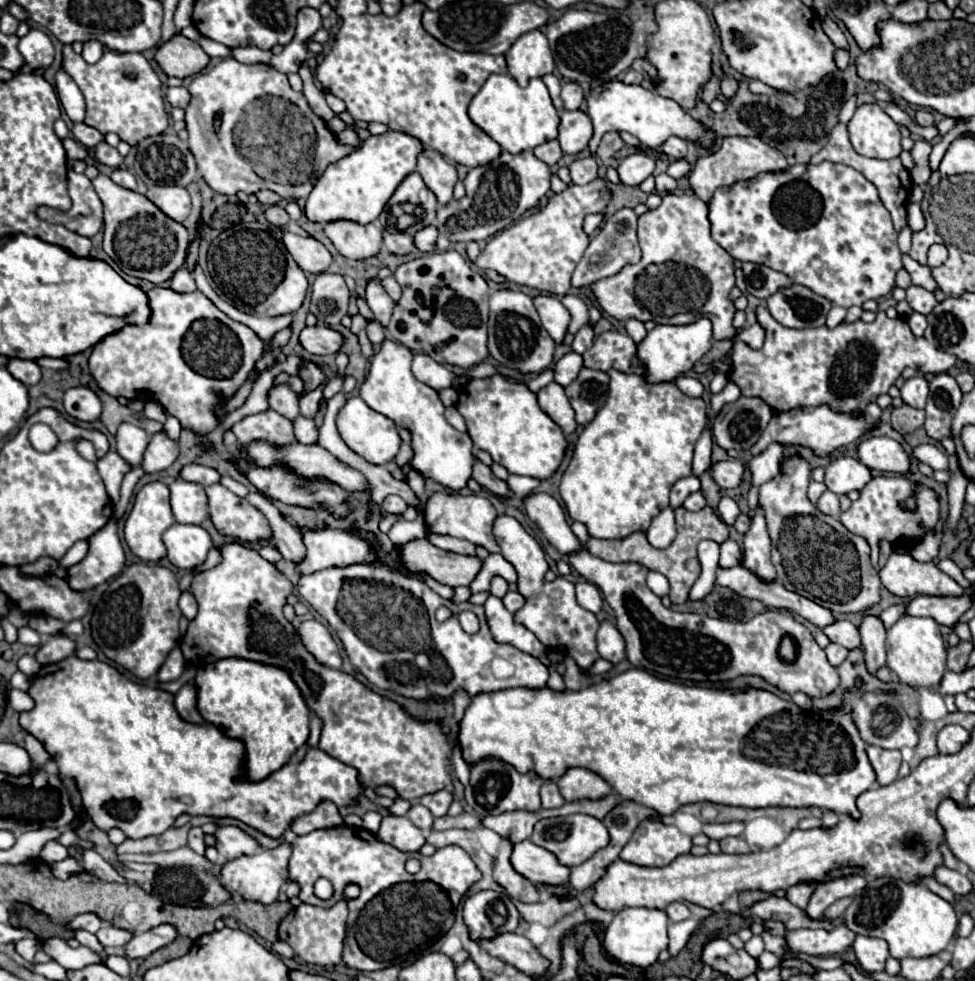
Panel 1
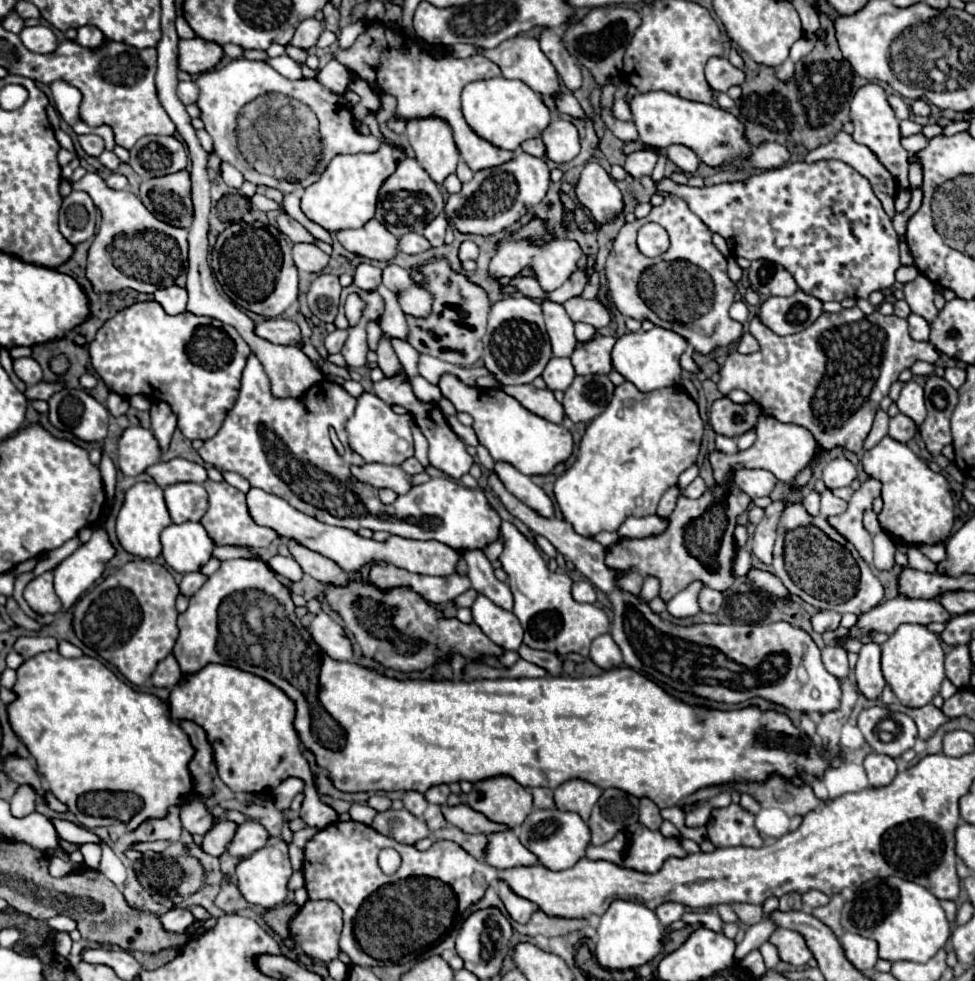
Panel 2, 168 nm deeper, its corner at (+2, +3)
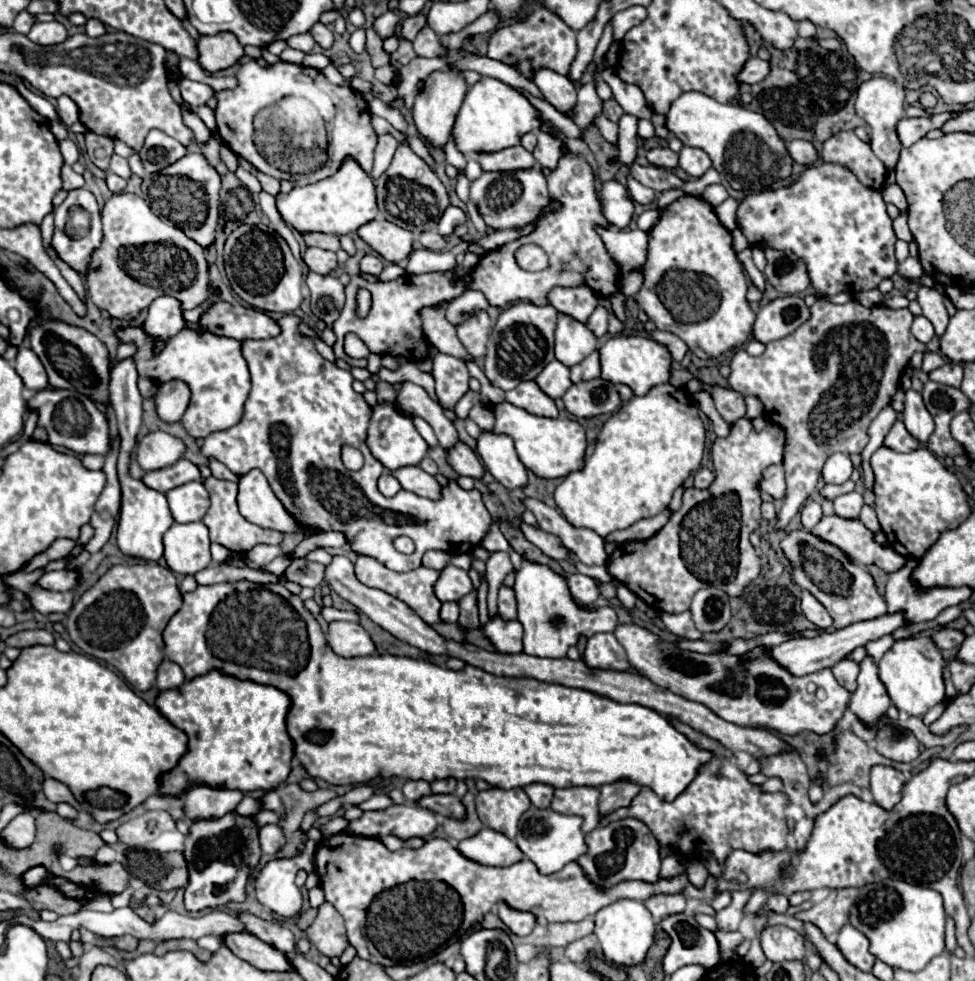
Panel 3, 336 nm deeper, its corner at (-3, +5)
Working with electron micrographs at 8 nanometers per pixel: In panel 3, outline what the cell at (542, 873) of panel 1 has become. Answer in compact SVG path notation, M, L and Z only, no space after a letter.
M483 828L483 832L471 836L471 840L461 840L455 848L465 858L483 866L509 866L523 858L513 840L491 828Z

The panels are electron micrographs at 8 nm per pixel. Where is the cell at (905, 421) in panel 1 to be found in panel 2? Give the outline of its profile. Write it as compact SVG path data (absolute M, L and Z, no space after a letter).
M902 412L896 414L894 418L890 418L890 432L888 434L898 442L912 440L916 430L918 430L916 422L912 418L906 418L906 414L902 414Z

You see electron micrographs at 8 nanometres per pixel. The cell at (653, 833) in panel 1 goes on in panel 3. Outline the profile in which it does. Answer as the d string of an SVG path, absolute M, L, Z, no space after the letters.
M625 818L607 826L597 826L589 834L585 834L585 844L587 852L579 856L577 864L583 868L583 872L587 872L587 878L599 888L613 888L623 880L655 882L659 876L659 842L651 834L651 830L635 818Z

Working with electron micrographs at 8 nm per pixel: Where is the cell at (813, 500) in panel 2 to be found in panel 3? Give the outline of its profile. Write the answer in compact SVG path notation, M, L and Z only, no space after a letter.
M807 502L801 510L801 524L805 530L811 530L819 520L821 520L821 504L819 502Z

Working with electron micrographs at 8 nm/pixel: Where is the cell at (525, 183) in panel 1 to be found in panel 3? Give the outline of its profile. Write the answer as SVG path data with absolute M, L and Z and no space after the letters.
M541 168L513 172L483 172L481 178L471 182L471 200L477 204L485 224L493 230L525 228L533 224L539 218L541 210L551 202L547 180L541 174Z

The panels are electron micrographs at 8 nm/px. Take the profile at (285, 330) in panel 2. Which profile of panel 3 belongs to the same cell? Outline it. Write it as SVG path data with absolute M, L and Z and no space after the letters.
M217 300L205 308L203 316L199 318L199 326L207 328L207 332L215 332L217 336L235 340L271 338L281 332L277 322L267 314L241 304L233 306L225 300Z

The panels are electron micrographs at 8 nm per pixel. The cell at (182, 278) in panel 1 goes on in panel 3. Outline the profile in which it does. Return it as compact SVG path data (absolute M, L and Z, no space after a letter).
M161 296L149 306L149 314L145 318L145 332L155 340L155 352L163 348L163 344L179 334L185 326L185 320L181 316L181 306L171 296Z

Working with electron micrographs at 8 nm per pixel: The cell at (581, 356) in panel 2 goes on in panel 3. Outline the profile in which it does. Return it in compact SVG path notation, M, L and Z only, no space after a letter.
M593 352L583 362L579 362L577 366L571 366L571 382L577 384L581 380L583 382L593 380L593 378L599 376L599 372L601 372L601 368L599 368L599 354Z

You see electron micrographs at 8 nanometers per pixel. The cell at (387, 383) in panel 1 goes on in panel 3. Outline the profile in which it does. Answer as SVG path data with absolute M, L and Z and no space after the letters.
M459 442L457 446L453 446L449 452L449 464L453 466L453 470L461 476L471 476L475 480L481 480L485 476L485 468L481 466L481 460L477 458L477 454L465 446L463 442Z

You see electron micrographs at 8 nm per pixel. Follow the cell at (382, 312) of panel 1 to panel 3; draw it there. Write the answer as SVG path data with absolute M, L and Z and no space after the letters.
M363 256L363 258L361 258L361 272L379 276L381 270L383 270L383 262L381 262L381 258L377 258L377 256Z

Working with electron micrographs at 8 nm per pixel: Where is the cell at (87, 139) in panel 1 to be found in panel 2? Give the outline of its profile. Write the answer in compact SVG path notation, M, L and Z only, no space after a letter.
M82 134L82 136L78 136L78 140L80 140L80 146L84 148L84 152L90 156L100 156L104 150L104 142L96 134Z

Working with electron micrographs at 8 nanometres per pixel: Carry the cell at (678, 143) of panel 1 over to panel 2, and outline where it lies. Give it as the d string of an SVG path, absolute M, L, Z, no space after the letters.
M668 146L666 154L682 172L696 172L698 156L690 148L686 148L686 146Z

